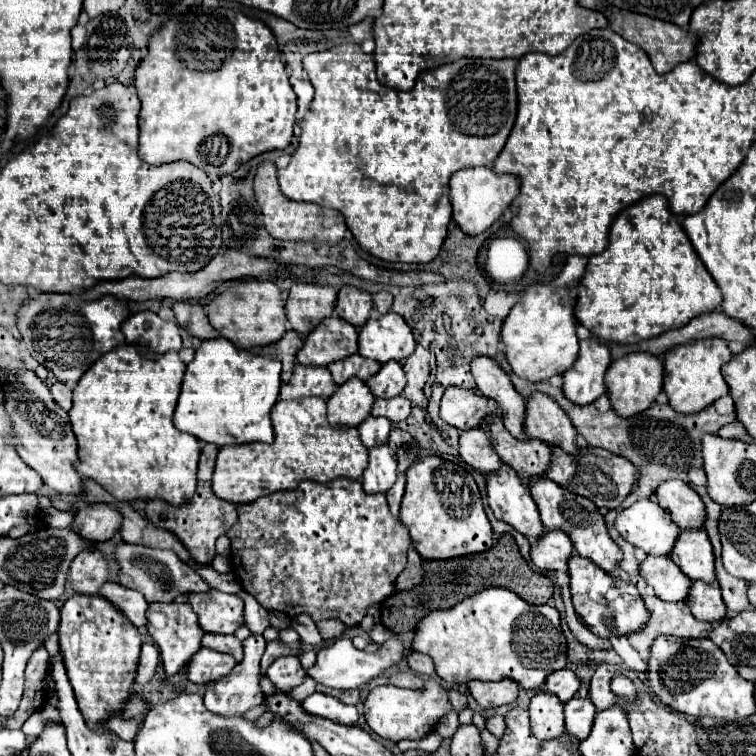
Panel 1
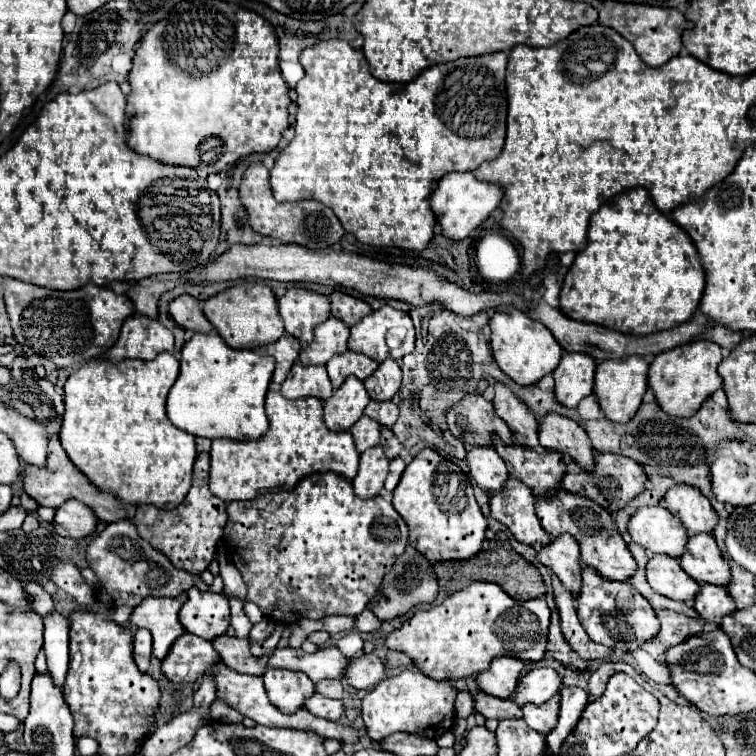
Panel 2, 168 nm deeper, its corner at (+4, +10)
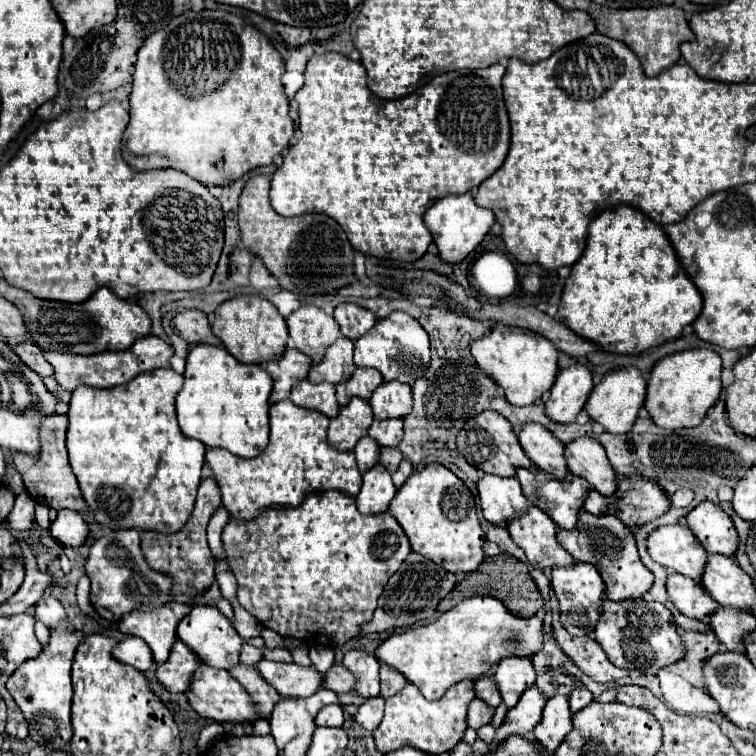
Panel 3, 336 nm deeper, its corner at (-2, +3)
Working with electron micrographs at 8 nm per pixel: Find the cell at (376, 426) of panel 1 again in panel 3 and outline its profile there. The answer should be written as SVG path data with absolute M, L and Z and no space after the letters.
M368 435L362 437L358 441L358 445L354 447L354 455L356 455L356 461L358 461L358 469L360 473L366 473L372 465L378 463L378 455L380 455L380 447L374 439L370 439Z

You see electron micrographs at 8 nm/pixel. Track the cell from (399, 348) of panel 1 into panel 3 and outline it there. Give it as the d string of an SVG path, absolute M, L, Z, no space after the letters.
M390 313L386 319L376 321L372 331L356 341L354 363L358 367L378 369L384 381L398 379L400 383L412 385L416 379L424 377L424 371L430 365L430 339L424 327L410 317L408 313Z

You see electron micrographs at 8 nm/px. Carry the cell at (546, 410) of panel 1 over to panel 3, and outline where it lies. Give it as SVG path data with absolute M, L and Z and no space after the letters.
M580 437L566 445L566 461L570 473L586 479L600 495L610 497L616 491L618 479L604 447L592 437Z

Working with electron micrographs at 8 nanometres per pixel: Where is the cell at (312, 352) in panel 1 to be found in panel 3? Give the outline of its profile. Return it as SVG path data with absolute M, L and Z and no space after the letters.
M338 337L336 343L332 343L324 355L324 359L316 365L312 365L308 373L310 383L322 383L328 381L332 385L338 385L352 377L356 365L352 361L354 343L350 339Z

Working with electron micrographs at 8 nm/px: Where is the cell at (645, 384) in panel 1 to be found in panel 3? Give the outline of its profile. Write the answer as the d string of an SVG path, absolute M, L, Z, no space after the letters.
M626 367L626 369L606 373L602 381L594 385L584 409L594 423L600 423L604 427L604 431L628 433L636 421L638 409L644 405L644 397L646 397L646 381L642 373L636 367Z

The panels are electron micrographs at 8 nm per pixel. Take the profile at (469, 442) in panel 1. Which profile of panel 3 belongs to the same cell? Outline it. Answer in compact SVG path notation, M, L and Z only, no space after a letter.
M484 475L478 483L482 515L496 527L506 527L510 521L520 519L530 507L518 479L500 479L498 475Z

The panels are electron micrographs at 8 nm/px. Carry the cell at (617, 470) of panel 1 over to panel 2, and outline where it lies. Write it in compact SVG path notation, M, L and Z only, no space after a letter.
M596 452L594 470L592 472L586 472L580 464L570 460L568 456L564 456L562 460L566 464L566 474L562 476L560 486L566 492L582 494L582 496L586 496L590 500L596 500L596 504L600 504L602 508L606 508L610 512L616 512L616 510L624 508L634 496L638 496L644 490L646 472L632 458L626 458L626 456L620 456L620 454L612 454L612 452Z

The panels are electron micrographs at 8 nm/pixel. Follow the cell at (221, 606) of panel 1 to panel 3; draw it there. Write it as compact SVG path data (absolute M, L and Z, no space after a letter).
M196 605L192 611L180 621L176 627L178 639L190 647L190 651L206 665L216 667L216 669L226 669L230 671L234 665L238 665L240 649L242 649L242 639L236 633L236 629L230 625L230 621L216 609L208 605Z

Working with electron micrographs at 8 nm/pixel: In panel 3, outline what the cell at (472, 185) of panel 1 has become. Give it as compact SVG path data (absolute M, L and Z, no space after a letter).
M470 193L464 195L448 195L440 201L436 201L426 213L424 213L424 223L428 231L432 233L434 245L438 247L438 255L444 263L460 263L464 261L484 239L484 235L490 231L494 225L496 217L492 211L482 209L474 203Z

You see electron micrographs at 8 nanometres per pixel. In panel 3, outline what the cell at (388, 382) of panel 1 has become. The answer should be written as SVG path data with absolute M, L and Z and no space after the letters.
M382 383L370 399L376 419L404 419L412 411L412 391L404 383Z

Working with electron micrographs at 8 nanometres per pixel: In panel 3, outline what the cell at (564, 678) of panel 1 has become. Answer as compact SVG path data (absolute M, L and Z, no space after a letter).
M530 687L528 691L524 691L524 695L516 703L516 707L512 707L508 711L504 723L496 729L496 737L488 745L488 751L492 747L502 745L512 735L524 735L524 733L532 731L542 719L544 703L546 703L546 697L536 687Z

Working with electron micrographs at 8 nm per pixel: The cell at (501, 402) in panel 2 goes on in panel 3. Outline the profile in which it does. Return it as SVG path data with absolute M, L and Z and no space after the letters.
M538 423L524 425L518 435L524 453L532 459L532 463L554 475L556 479L564 479L568 475L566 459L564 459L564 443L558 441L550 431L546 431Z

